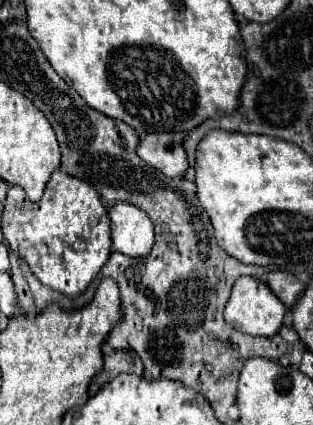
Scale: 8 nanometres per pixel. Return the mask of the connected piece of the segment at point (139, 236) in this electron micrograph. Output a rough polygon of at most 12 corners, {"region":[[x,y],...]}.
{"region":[[108,206],[114,250],[140,258],[154,244],[154,226],[140,208]]}

